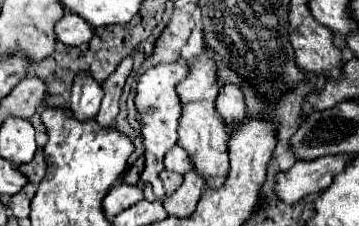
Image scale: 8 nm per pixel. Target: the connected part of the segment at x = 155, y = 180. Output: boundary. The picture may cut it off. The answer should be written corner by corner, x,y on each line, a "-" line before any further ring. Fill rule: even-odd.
158,64
150,70
146,70
140,80
138,80
138,88
136,88
136,106
138,106
138,114
140,114
140,126
142,126
142,136
144,136
144,158
146,158
146,166
142,170
142,184
152,184
154,193
158,199
163,200
165,193
162,192
162,182
159,174
164,170
164,154
176,144
176,128
178,128
178,118
182,112
178,94
176,94
176,84
188,74
186,66
182,64

